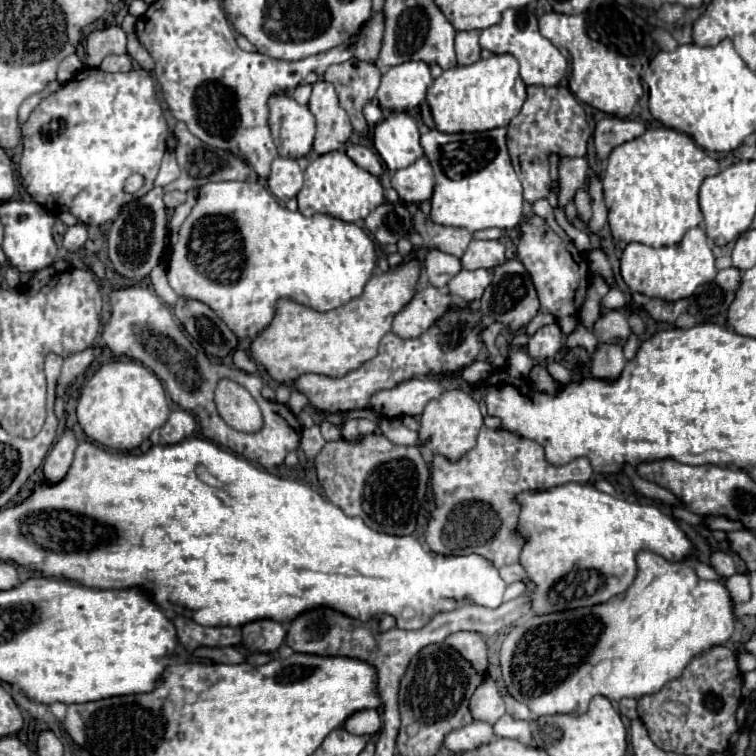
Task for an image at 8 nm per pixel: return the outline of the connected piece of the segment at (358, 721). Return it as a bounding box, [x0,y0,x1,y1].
[342,709,380,735]

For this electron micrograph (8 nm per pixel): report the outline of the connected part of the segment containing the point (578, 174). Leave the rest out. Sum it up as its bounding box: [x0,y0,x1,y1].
[558,157,588,209]

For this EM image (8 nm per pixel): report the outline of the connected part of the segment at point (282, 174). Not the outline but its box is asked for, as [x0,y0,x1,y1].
[268,157,304,203]

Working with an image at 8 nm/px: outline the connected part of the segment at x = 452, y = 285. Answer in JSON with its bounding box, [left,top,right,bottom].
[448,269,490,301]

